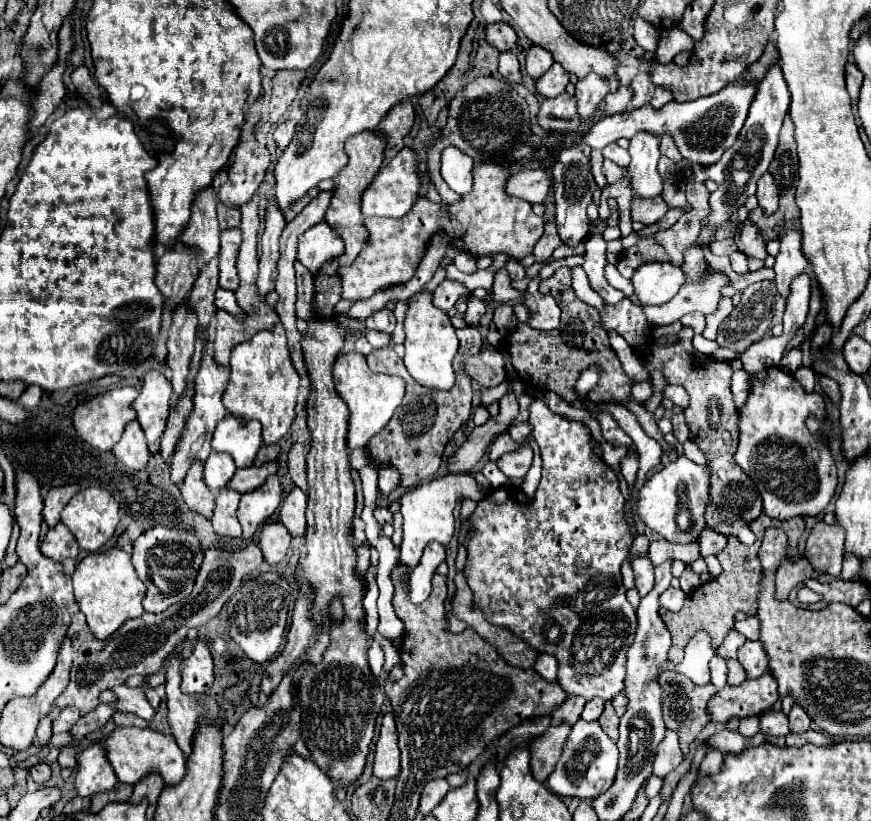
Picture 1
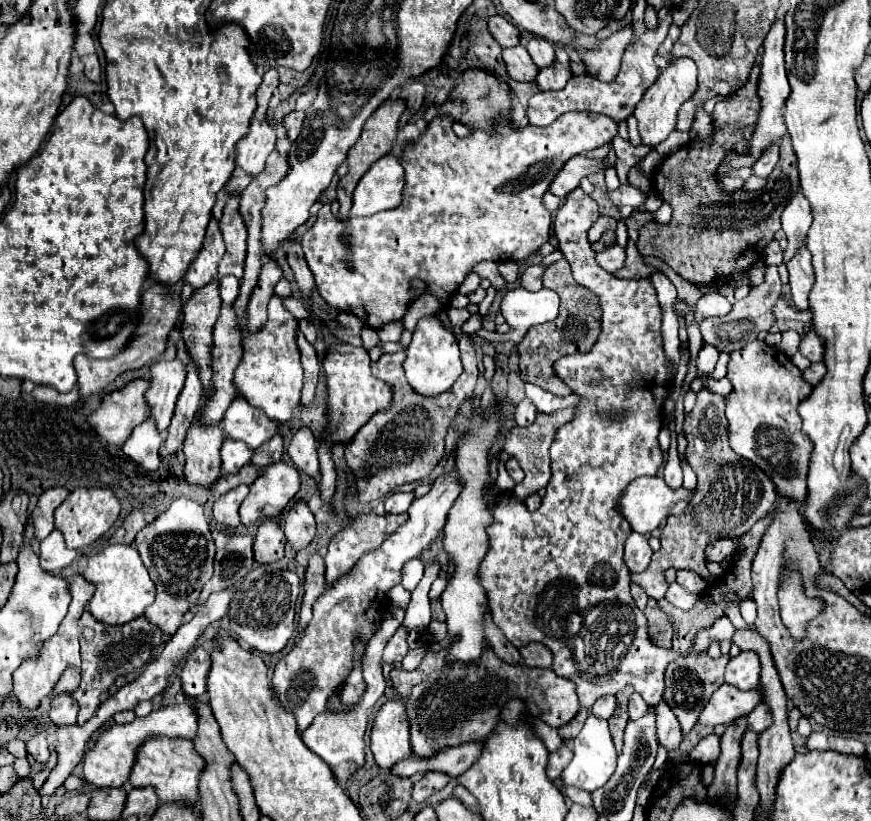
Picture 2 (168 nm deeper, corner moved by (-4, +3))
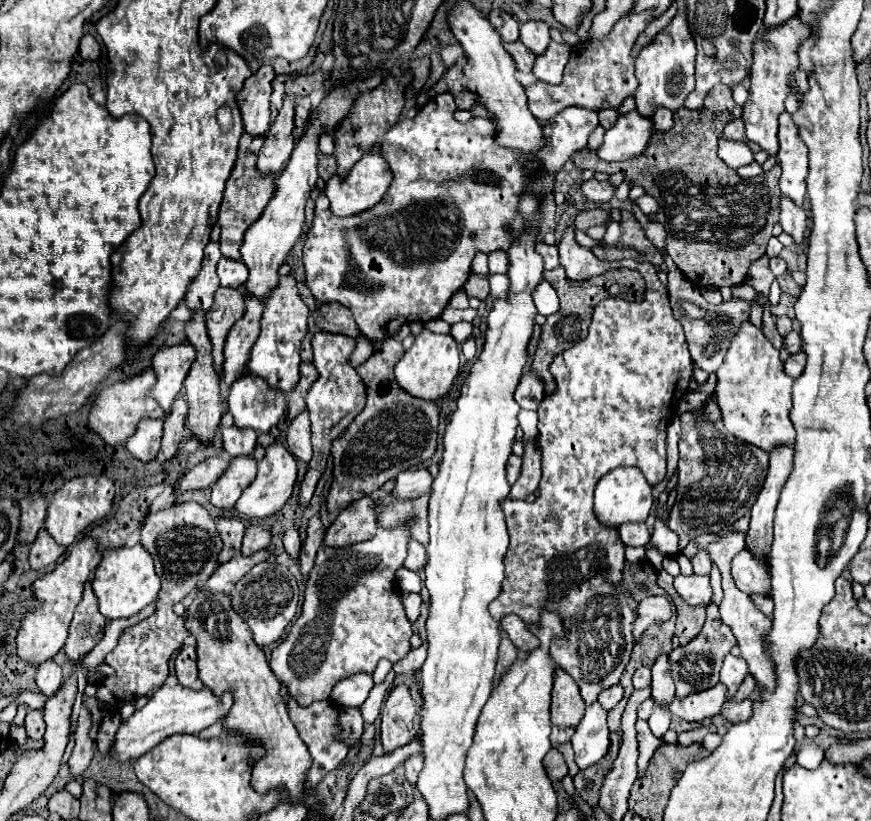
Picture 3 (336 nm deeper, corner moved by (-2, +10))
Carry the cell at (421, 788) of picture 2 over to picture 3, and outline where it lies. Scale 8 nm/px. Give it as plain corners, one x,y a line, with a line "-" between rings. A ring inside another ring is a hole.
409,756
403,766
405,766
405,776
407,776
407,780
409,780
411,784
415,784
415,782
417,782
417,776
419,776
419,772
421,772
421,768
423,768
423,756

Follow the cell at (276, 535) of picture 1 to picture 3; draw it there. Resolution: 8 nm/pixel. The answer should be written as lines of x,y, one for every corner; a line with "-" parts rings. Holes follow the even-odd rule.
255,524
255,526
249,526
247,532
245,532
245,536
243,536
241,554
243,556
251,556
253,552
269,548
269,546
271,546
271,532
265,526

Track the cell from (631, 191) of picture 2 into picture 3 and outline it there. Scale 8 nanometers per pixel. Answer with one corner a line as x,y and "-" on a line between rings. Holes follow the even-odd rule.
595,178
587,180
581,184
581,192
587,200
593,200
593,202
599,202
599,204
605,204
613,198
615,194
615,188
609,184
609,182
597,182

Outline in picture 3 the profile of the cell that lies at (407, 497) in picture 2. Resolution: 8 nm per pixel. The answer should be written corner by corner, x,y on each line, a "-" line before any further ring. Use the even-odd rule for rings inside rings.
417,468
417,470
401,472
395,480
397,480
397,486
393,490
393,496
401,500
409,500
409,498
419,498
423,494
429,494
433,476
429,474
427,468

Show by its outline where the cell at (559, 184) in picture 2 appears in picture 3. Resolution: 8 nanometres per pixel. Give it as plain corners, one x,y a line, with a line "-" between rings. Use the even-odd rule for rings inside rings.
631,110
629,114
619,116
617,122
605,132
605,142
597,154
607,162
631,160
647,148
651,132
653,118
645,120
645,116
641,116
637,110

